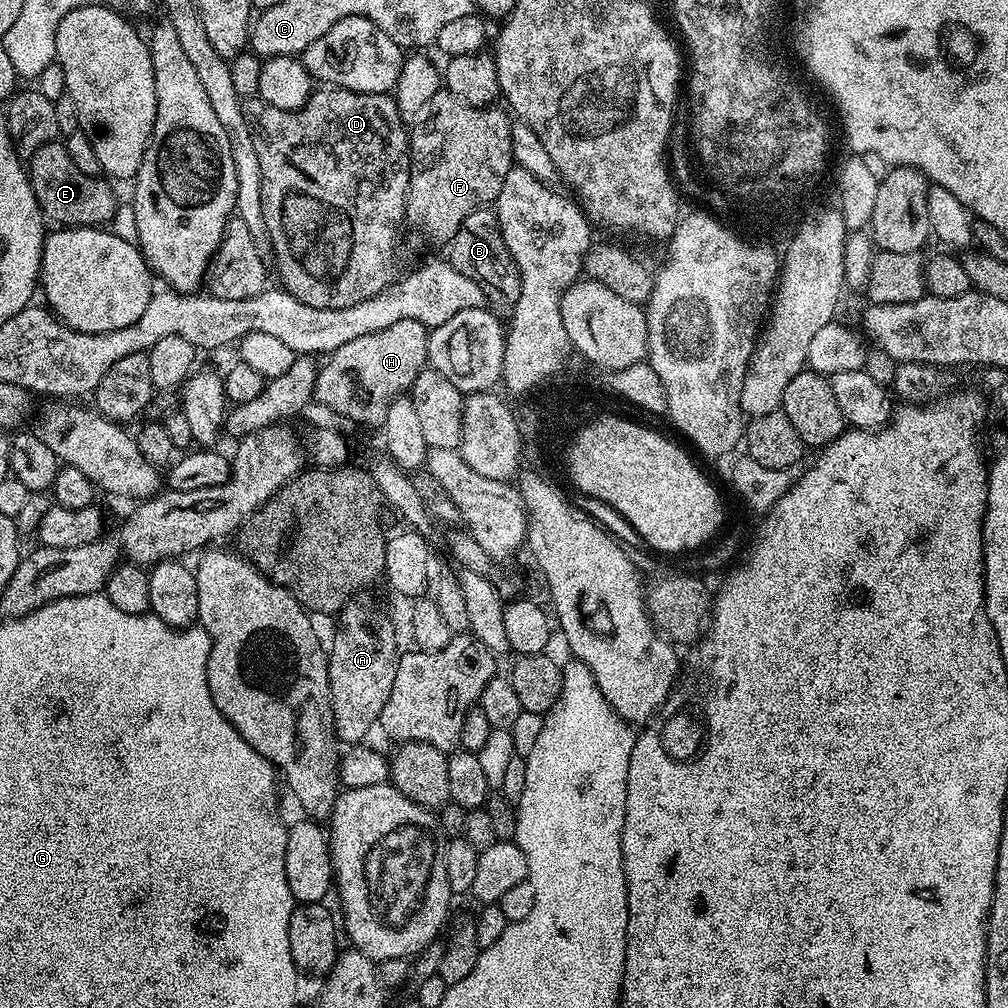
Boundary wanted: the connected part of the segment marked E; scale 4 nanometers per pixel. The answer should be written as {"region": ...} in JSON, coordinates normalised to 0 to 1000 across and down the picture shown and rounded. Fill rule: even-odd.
{"region":[[[53,141],[38,145],[26,163],[28,180],[32,183],[34,192],[40,201],[45,219],[56,224],[72,226],[89,226],[106,223],[115,215],[117,197],[112,184],[98,183],[98,178],[81,173],[73,161],[69,161],[69,153],[65,153],[63,142]]]}

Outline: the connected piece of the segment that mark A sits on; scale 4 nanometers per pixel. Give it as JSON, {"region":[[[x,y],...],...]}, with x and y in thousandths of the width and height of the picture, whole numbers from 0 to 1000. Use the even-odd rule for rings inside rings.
{"region":[[[365,589],[350,593],[335,608],[337,616],[333,619],[333,628],[329,631],[329,643],[324,644],[325,672],[329,686],[329,707],[333,713],[333,729],[342,739],[353,740],[365,730],[365,725],[374,721],[379,700],[383,700],[383,692],[387,692],[387,685],[391,685],[391,669],[393,668],[393,623],[389,615],[365,592]]]}

